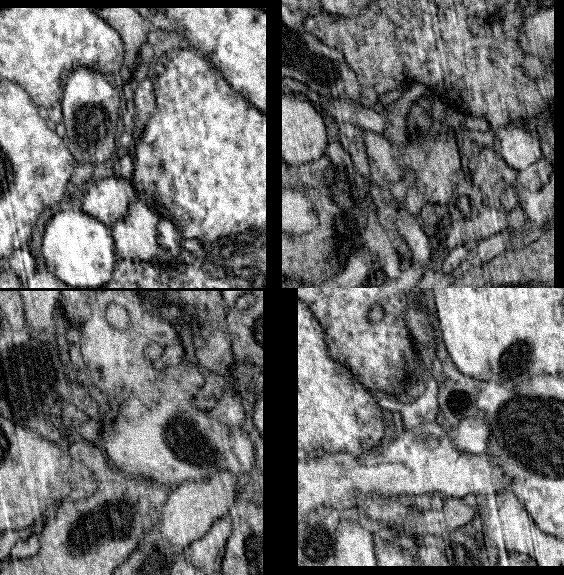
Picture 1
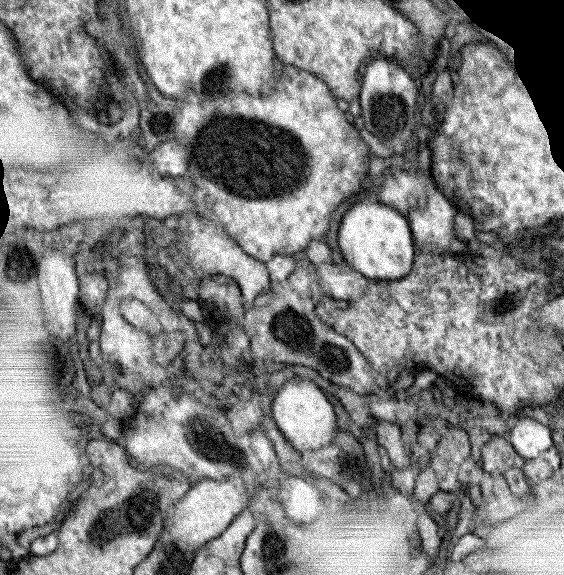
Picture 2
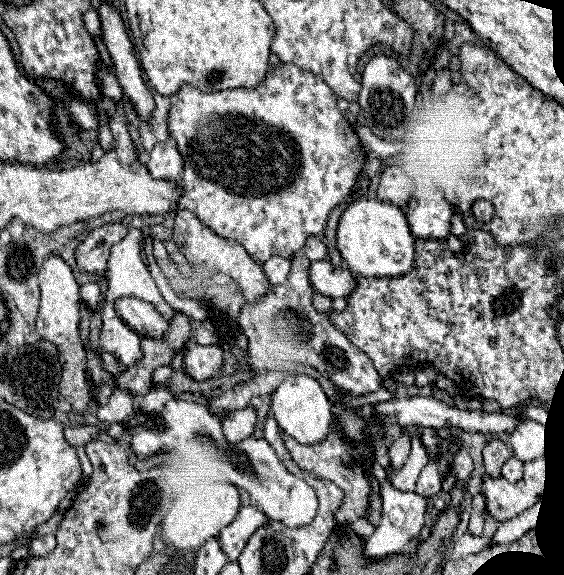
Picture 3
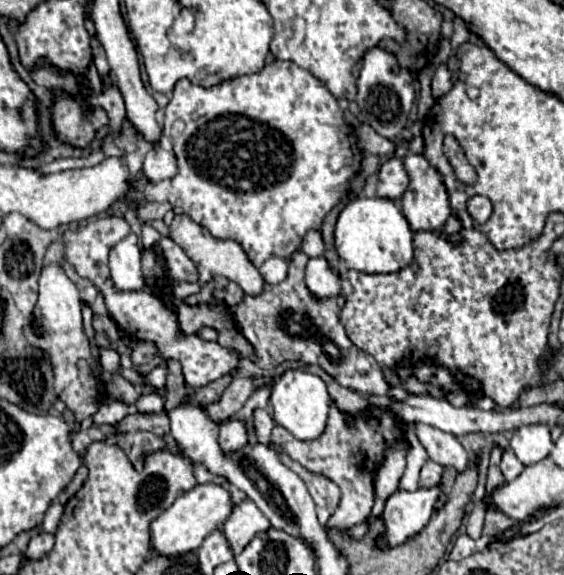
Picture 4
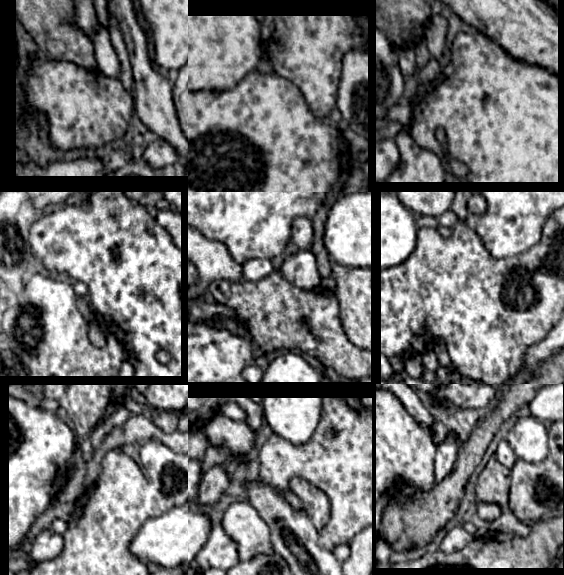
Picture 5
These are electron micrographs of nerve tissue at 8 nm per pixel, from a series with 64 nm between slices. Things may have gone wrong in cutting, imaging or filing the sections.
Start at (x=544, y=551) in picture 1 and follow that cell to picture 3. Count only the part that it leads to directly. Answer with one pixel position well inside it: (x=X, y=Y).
(x=210, y=255)

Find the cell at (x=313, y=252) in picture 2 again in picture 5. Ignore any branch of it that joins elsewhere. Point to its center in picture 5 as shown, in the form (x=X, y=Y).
(x=302, y=231)

